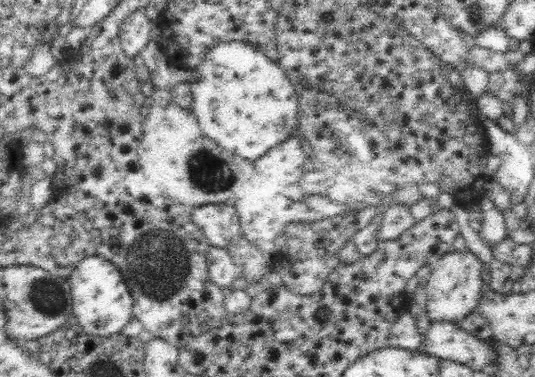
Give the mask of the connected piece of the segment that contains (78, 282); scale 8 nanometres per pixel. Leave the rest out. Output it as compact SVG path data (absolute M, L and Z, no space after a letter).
M98 255L86 257L66 278L72 294L72 315L78 319L81 329L86 333L106 337L122 331L122 327L128 327L126 323L132 319L134 299L122 273L109 260Z

